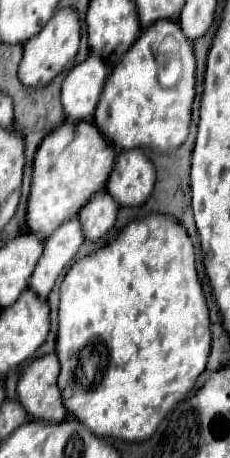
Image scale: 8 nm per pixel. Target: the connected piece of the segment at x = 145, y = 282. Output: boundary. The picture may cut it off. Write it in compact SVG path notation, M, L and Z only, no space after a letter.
M152 213L142 219L136 219L128 223L106 247L96 249L94 253L78 259L66 273L62 285L60 285L60 327L58 327L58 339L56 339L56 355L60 361L60 377L58 387L62 391L64 405L72 417L82 421L96 437L106 439L122 439L122 441L146 441L158 427L158 423L168 415L168 411L178 405L188 391L192 391L196 377L204 371L206 359L210 353L210 317L206 299L202 293L202 287L198 283L198 273L194 267L194 249L192 241L184 229L184 225L172 217L172 215L160 215Z

